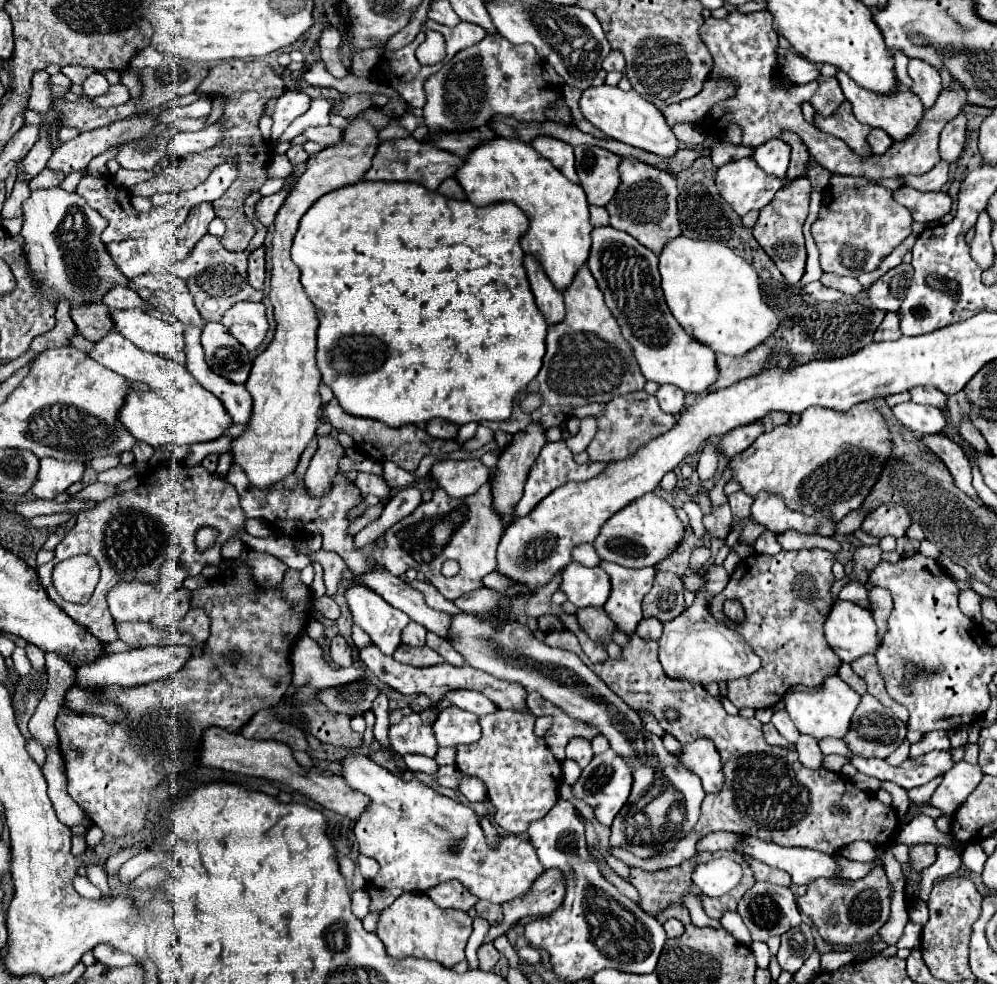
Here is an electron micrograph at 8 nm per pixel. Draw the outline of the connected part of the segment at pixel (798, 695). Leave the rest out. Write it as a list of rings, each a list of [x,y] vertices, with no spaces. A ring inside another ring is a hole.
[[[837,675],[827,677],[819,687],[793,687],[783,695],[785,701],[785,709],[789,713],[789,717],[793,719],[795,727],[801,733],[807,733],[815,739],[823,739],[823,737],[843,737],[849,729],[851,723],[851,715],[859,705],[859,695]]]

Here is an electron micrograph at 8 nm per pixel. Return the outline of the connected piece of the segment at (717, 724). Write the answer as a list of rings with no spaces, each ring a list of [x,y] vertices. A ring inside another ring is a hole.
[[[565,629],[559,633],[549,633],[545,637],[549,647],[559,647],[573,651],[607,687],[617,693],[629,707],[651,711],[659,725],[685,743],[697,737],[709,737],[723,761],[725,783],[715,799],[705,799],[701,807],[701,817],[695,829],[683,837],[671,853],[663,853],[651,859],[639,859],[625,849],[611,849],[611,853],[625,861],[629,867],[641,867],[645,871],[657,871],[665,867],[679,865],[695,855],[697,841],[711,831],[735,831],[743,835],[755,835],[783,847],[807,847],[821,853],[837,853],[843,845],[853,841],[869,841],[875,847],[893,843],[897,831],[897,815],[893,807],[887,807],[877,801],[869,791],[855,787],[845,775],[833,773],[827,769],[811,771],[803,767],[795,751],[767,745],[761,735],[761,721],[757,717],[745,719],[741,715],[729,715],[723,705],[703,689],[703,685],[691,685],[685,679],[671,679],[665,675],[661,663],[657,661],[657,639],[643,639],[631,635],[629,647],[623,649],[619,661],[607,659],[605,663],[591,663],[579,647],[577,637]],[[673,707],[677,719],[669,721],[665,709]],[[839,803],[847,809],[845,815],[831,813],[831,805]]]

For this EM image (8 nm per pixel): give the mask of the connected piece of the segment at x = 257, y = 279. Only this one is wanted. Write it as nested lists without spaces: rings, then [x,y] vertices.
[[[259,247],[249,255],[249,283],[255,289],[263,289],[263,281],[265,281],[265,247]]]

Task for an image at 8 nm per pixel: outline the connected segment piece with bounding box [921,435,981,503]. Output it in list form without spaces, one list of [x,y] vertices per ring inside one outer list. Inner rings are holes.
[[[923,435],[921,441],[947,465],[947,469],[951,471],[951,475],[955,479],[955,485],[961,491],[965,491],[969,497],[973,497],[975,501],[981,503],[981,499],[977,497],[977,493],[971,485],[971,463],[969,463],[967,455],[963,453],[963,449],[945,435]]]

